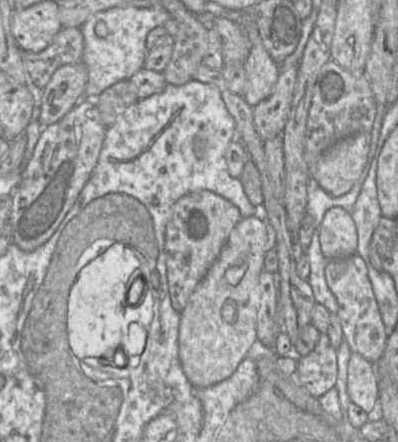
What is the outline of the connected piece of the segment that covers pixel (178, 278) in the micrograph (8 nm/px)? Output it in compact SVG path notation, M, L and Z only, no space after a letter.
M210 190L191 192L173 207L165 232L165 255L171 305L181 313L188 299L220 254L233 228L242 219L239 208Z

